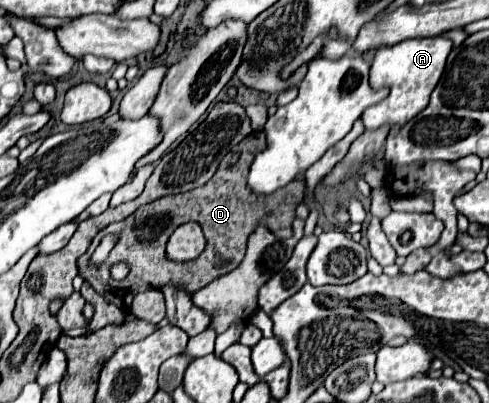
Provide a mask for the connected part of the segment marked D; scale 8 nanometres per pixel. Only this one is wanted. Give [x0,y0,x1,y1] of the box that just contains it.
[77,131,305,297]

